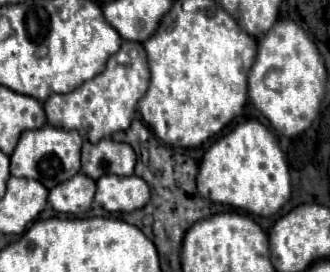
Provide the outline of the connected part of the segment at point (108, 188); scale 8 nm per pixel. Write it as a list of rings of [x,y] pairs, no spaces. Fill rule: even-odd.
[[[106,174],[96,184],[96,202],[108,212],[132,212],[146,206],[150,200],[150,188],[142,178],[118,178]]]

